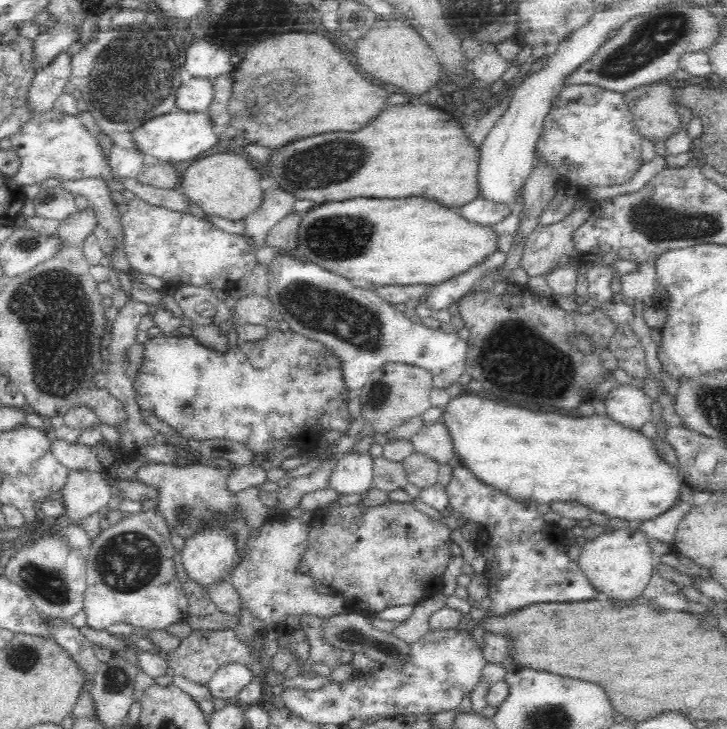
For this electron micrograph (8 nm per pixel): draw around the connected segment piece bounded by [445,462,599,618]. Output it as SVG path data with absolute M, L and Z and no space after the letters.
M457 463L452 472L452 480L445 487L449 508L457 516L462 516L477 533L477 544L482 544L480 551L486 560L486 577L488 578L488 594L490 605L484 618L510 615L520 608L530 607L536 603L571 603L594 599L598 591L587 580L579 564L570 560L566 550L556 544L556 536L538 536L538 532L544 528L547 522L538 511L536 502L513 500L506 493L491 485L484 484L464 464Z

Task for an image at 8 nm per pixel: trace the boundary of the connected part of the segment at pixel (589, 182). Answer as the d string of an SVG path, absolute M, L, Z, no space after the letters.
M572 84L560 92L552 102L550 112L544 118L542 134L538 136L534 156L537 161L546 161L554 167L558 185L576 184L583 192L588 186L610 186L628 182L641 167L641 136L635 127L634 115L630 112L623 94L594 84Z

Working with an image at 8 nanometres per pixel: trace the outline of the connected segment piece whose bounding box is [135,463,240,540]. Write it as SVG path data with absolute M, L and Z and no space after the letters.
M156 463L145 464L139 468L135 478L143 484L162 490L159 492L158 512L166 518L170 527L186 540L218 510L240 509L236 496L232 495L230 489L226 487L227 480L233 471L232 468L220 468L214 464L192 463L179 466Z

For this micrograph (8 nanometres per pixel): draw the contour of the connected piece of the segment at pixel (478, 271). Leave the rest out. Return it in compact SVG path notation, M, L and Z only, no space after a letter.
M496 250L490 258L472 267L468 272L462 272L450 280L435 284L429 288L429 293L424 298L424 303L436 311L448 308L456 300L460 300L470 289L474 288L480 279L486 276L486 272L492 268L502 265L507 254Z

